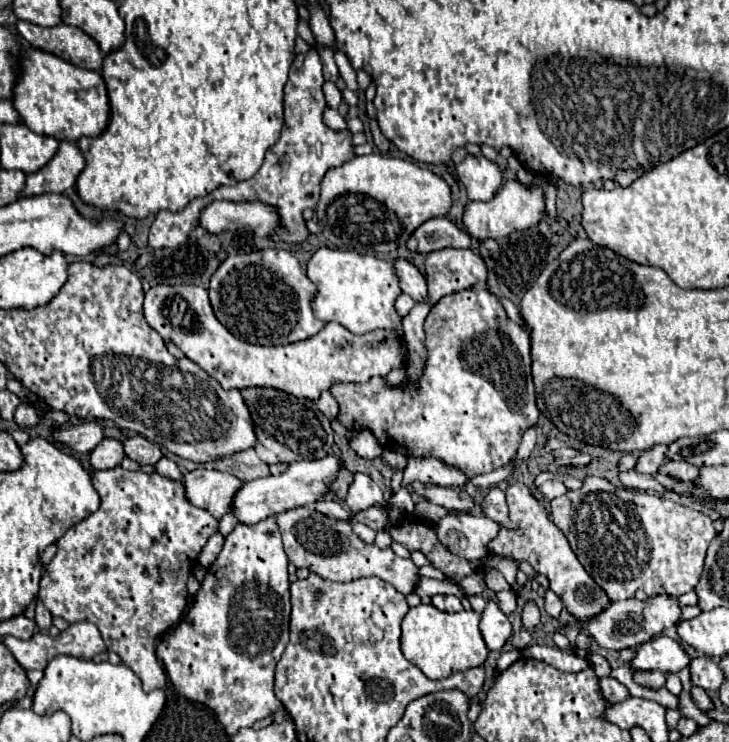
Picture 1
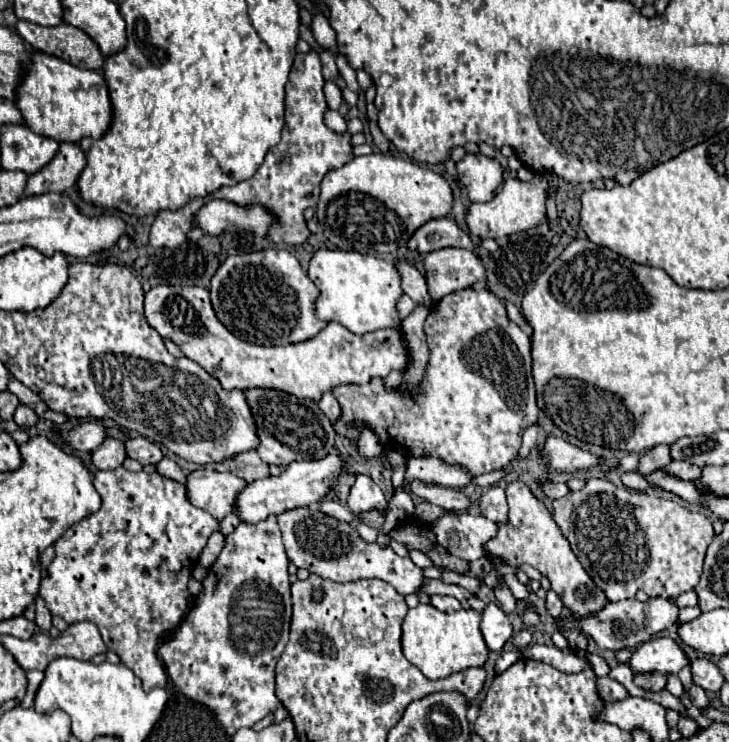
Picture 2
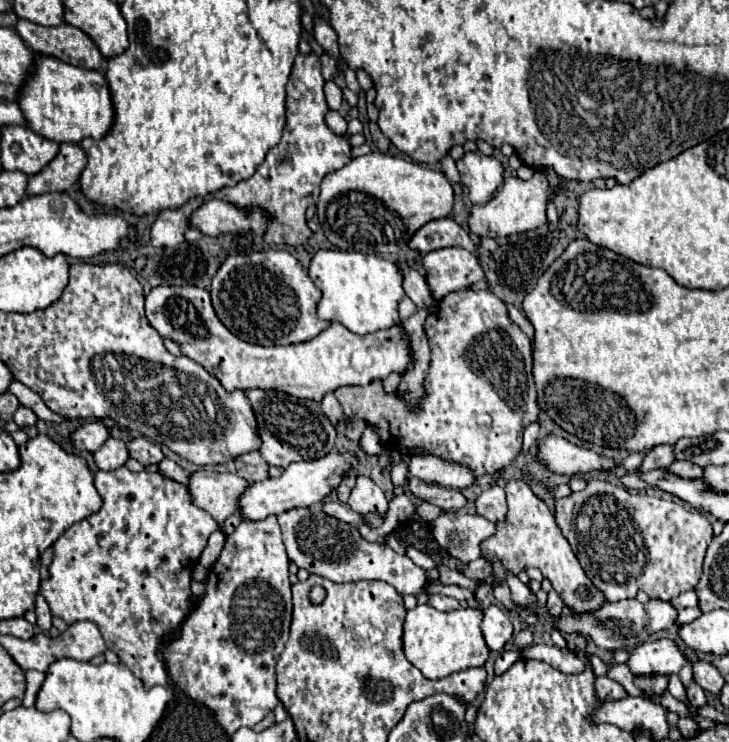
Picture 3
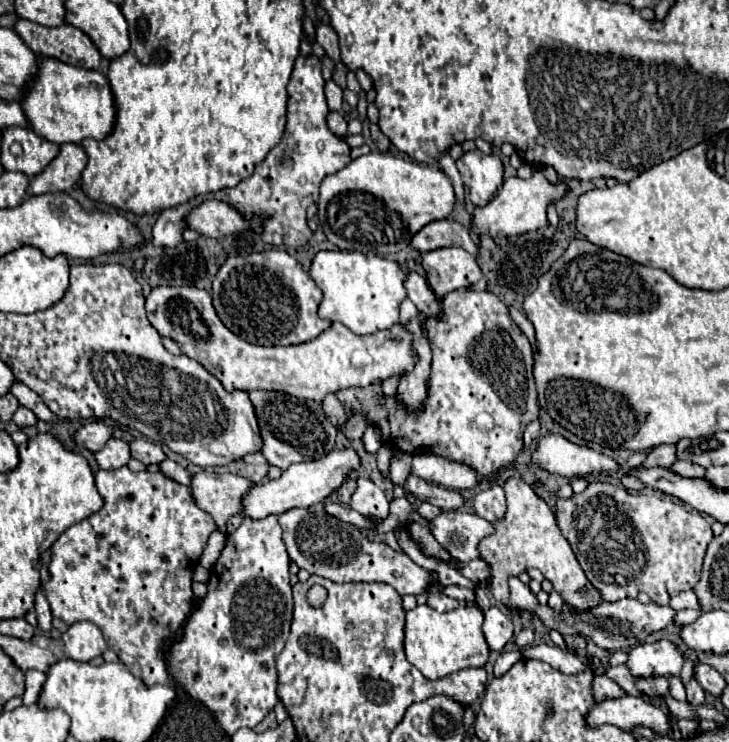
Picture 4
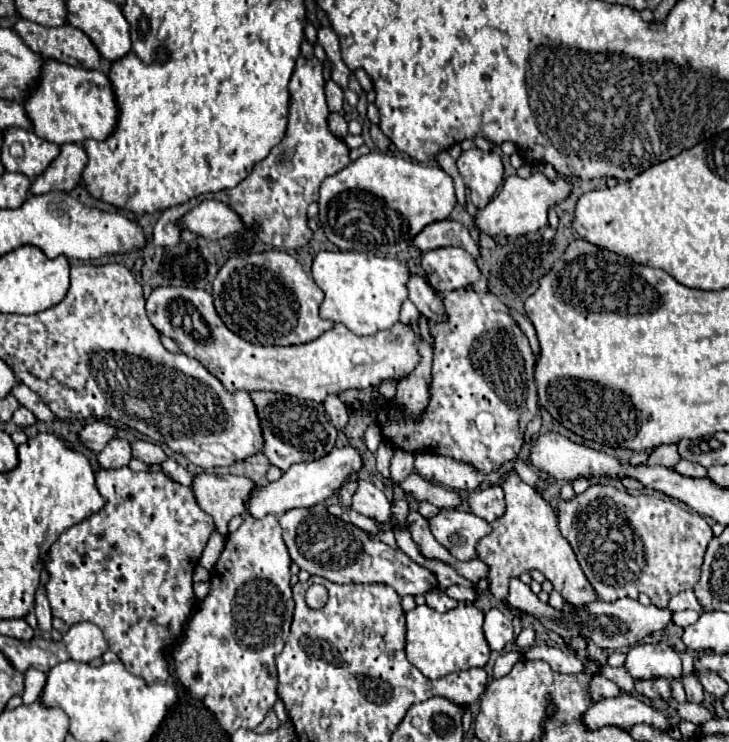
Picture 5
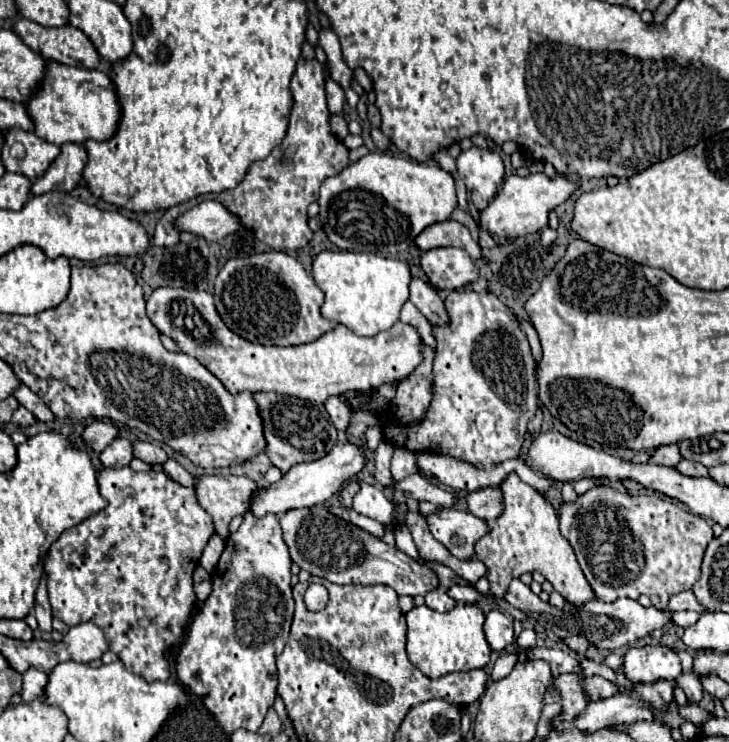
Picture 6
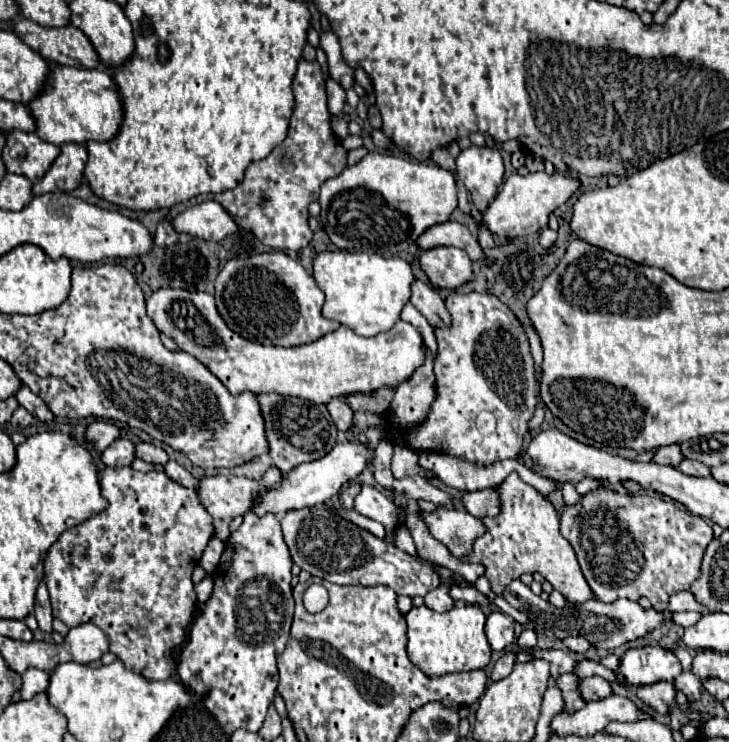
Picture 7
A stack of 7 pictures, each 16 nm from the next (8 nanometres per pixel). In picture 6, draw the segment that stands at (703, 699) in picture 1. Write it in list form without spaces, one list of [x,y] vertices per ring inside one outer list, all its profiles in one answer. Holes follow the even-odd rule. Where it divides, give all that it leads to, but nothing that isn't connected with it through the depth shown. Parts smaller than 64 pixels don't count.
[[[682,672],[676,678],[676,684],[684,690],[684,694],[688,696],[688,702],[700,702],[700,698],[702,698],[702,684],[692,672]]]

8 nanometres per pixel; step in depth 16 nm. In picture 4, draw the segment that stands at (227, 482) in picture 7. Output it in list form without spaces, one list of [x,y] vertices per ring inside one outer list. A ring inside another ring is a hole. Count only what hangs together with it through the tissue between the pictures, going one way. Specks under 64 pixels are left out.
[[[198,472],[192,476],[190,488],[196,504],[214,518],[218,532],[226,534],[226,522],[240,514],[240,500],[244,500],[252,482],[234,474]]]

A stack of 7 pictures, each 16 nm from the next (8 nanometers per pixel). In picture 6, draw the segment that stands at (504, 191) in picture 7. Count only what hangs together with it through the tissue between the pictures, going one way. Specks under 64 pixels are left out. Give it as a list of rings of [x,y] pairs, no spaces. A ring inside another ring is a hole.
[[[544,172],[528,174],[524,178],[518,174],[512,174],[506,178],[506,182],[503,183],[500,193],[495,196],[492,204],[484,212],[480,212],[478,224],[480,224],[480,228],[488,230],[494,236],[506,236],[506,238],[528,236],[532,232],[542,230],[548,224],[550,210],[564,204],[574,194],[576,188],[578,188],[578,184],[564,174],[556,174],[552,178],[546,176]],[[510,216],[512,216],[512,220],[510,220]],[[514,216],[516,216],[516,220],[514,220]]]

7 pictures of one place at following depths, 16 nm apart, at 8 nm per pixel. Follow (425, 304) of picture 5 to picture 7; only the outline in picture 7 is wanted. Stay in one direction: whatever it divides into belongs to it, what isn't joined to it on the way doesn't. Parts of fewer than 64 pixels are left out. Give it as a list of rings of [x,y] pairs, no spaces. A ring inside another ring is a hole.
[[[414,280],[410,302],[430,322],[432,328],[444,328],[452,324],[452,318],[444,306],[444,298],[432,286],[422,284],[420,280]]]

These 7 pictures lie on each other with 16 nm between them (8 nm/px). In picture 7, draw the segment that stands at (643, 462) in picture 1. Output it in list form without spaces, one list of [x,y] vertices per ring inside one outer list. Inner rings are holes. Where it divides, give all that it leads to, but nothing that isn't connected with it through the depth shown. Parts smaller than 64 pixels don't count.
[[[670,444],[670,446],[658,448],[656,454],[654,454],[654,462],[656,464],[672,464],[672,466],[678,466],[682,460],[684,460],[684,454],[682,454],[680,444]]]

